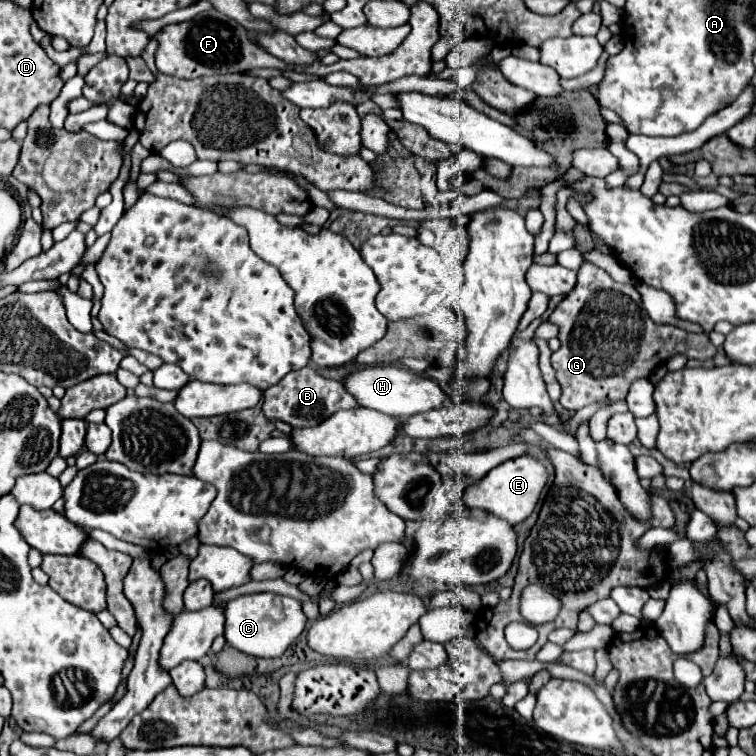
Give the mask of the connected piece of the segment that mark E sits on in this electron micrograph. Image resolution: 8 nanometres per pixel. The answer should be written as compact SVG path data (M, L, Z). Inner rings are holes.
M522 455L522 457L516 457L516 459L504 461L502 465L494 467L484 479L466 487L462 499L464 499L466 507L486 509L486 511L506 519L508 523L516 525L516 523L522 523L526 517L530 517L530 513L534 511L546 483L548 483L546 467L536 457Z

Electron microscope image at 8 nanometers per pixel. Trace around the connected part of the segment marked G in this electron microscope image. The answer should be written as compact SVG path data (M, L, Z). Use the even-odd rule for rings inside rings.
M584 261L578 281L550 315L560 327L562 347L552 353L552 367L562 385L560 405L578 411L590 403L622 401L634 379L648 377L654 367L664 365L672 355L684 353L690 359L712 359L714 345L706 333L688 333L670 325L656 325L646 311L634 285L616 283L604 269Z

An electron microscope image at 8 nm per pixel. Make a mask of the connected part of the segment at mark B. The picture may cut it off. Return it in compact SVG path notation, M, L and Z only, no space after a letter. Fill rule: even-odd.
M312 367L290 371L278 385L264 391L264 403L262 403L262 411L266 413L268 419L272 421L278 419L292 427L316 427L322 421L326 421L332 413L354 407L356 407L354 397L342 389L340 381L326 379L318 375Z

